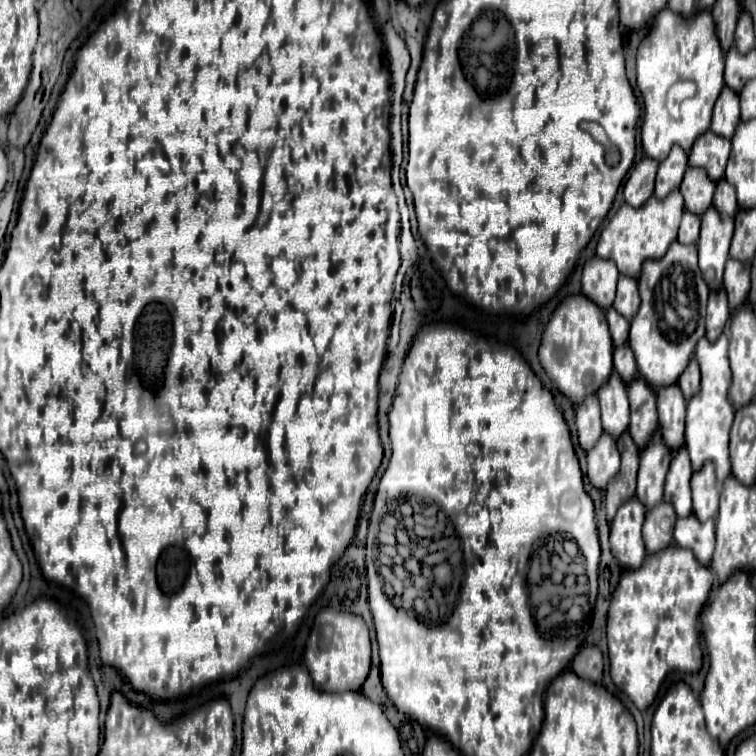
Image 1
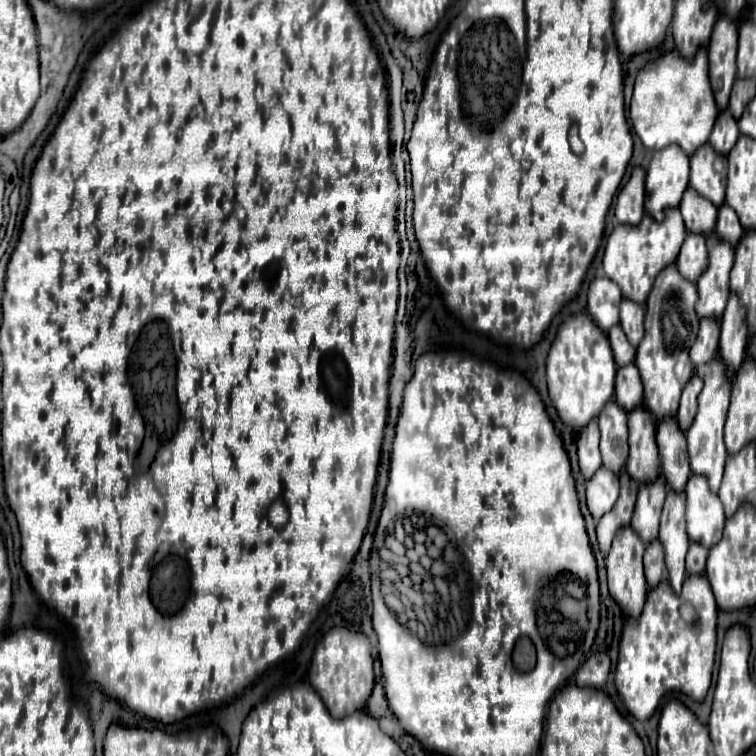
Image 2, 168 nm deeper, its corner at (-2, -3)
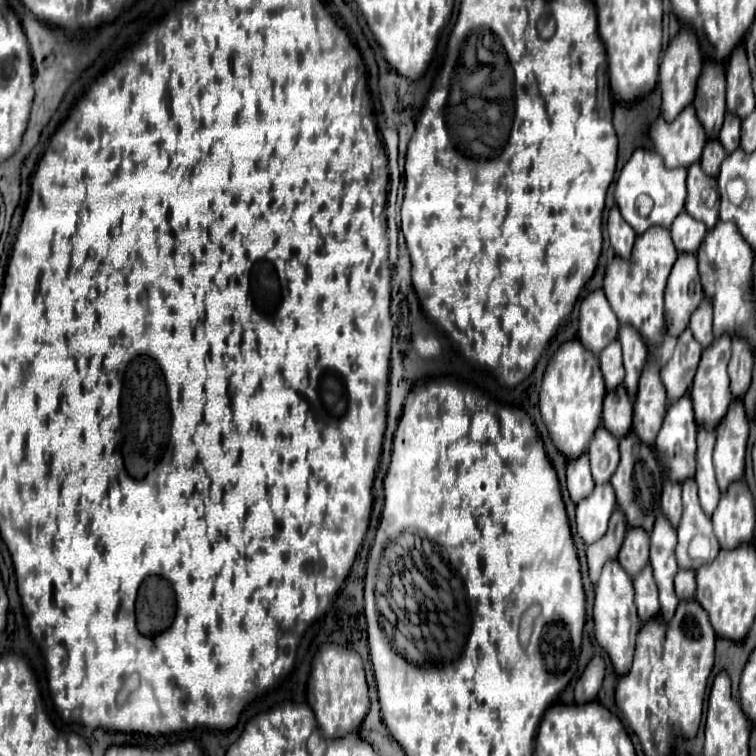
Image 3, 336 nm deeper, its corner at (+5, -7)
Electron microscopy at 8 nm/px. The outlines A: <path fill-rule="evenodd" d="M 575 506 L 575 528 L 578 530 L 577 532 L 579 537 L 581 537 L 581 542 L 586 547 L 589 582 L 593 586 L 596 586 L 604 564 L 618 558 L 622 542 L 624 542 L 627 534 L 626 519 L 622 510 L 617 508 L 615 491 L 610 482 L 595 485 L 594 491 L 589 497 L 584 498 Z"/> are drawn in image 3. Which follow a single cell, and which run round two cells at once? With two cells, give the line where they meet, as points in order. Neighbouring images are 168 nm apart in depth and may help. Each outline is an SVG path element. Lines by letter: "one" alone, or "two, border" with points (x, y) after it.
A: two, border (616, 507), (610, 516), (605, 532), (600, 538), (586, 547)

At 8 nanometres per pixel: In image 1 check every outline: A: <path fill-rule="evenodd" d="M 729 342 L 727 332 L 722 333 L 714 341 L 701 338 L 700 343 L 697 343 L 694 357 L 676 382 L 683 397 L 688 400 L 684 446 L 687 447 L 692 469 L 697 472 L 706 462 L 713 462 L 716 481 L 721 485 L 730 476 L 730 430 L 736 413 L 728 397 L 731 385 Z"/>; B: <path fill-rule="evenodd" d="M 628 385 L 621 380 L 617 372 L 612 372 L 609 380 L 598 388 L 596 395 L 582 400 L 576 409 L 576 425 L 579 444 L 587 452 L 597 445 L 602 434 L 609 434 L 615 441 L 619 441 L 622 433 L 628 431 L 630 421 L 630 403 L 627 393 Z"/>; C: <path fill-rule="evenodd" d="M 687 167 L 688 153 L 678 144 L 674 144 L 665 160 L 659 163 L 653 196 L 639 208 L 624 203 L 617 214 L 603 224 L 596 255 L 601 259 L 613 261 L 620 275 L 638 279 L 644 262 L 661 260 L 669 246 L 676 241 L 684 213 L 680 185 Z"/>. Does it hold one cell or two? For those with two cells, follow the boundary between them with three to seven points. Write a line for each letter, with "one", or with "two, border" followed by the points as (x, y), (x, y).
A: two, border (694, 356), (701, 378), (700, 387), (688, 400)
B: two, border (596, 395), (600, 412), (600, 424), (604, 432)
C: two, border (679, 189), (673, 189), (663, 198), (653, 196)

